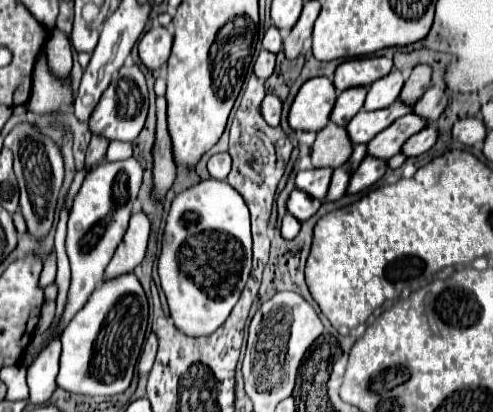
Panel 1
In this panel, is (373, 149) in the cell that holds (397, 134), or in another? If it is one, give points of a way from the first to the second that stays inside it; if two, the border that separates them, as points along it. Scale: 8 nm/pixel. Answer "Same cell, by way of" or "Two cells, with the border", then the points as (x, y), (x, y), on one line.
Same cell, by way of (373, 148)

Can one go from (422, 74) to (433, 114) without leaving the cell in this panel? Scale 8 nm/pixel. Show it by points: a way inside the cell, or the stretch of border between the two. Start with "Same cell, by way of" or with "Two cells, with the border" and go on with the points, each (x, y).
Two cells, with the border (414, 105), (416, 104), (416, 101), (418, 101), (418, 99), (421, 99), (421, 94), (423, 94), (423, 92), (426, 92), (433, 85)

